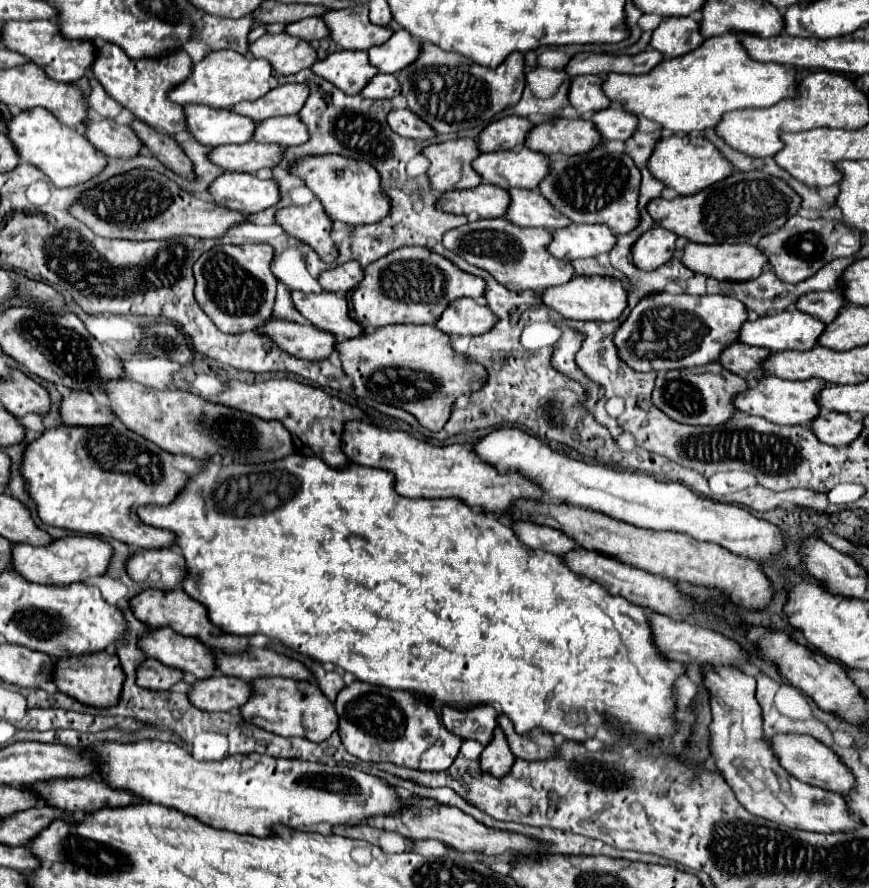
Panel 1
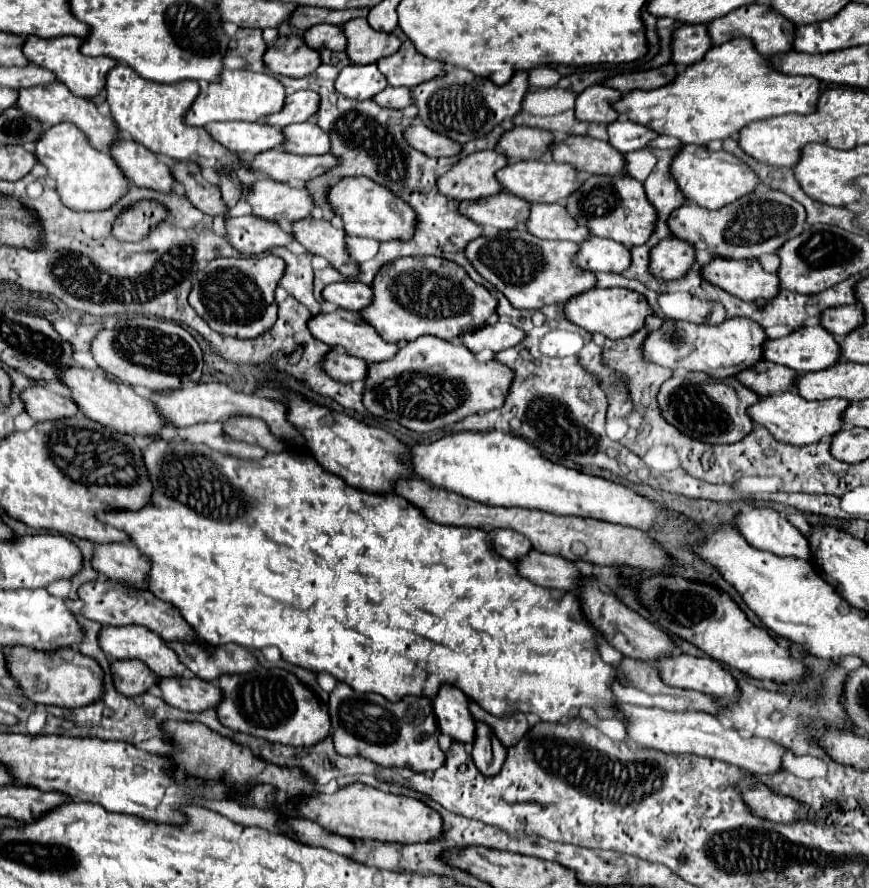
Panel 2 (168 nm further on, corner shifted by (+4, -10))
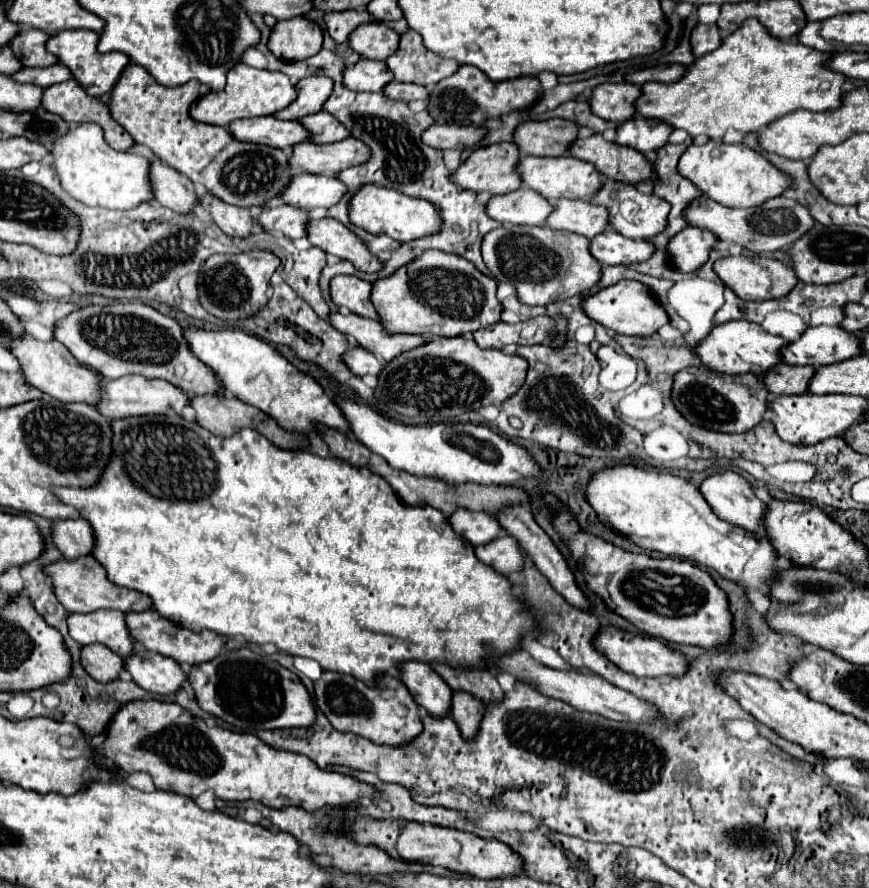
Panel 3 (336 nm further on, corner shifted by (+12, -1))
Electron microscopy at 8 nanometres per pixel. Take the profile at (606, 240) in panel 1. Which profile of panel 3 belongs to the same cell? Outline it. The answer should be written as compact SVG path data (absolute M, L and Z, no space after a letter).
M607 230L591 240L591 254L601 264L635 264L645 262L655 252L649 240L623 238L617 230Z

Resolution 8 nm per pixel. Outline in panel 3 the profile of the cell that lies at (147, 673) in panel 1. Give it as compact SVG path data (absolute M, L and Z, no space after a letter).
M81 646L81 666L97 682L111 682L123 670L123 660L107 646Z

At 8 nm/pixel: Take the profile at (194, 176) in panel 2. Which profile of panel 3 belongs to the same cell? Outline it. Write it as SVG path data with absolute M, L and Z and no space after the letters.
M201 196L201 206L211 212L211 216L215 218L215 224L231 236L239 236L239 238L247 238L251 234L255 234L259 230L259 224L255 222L255 218L249 214L247 208L237 208L231 204L221 202L215 196Z

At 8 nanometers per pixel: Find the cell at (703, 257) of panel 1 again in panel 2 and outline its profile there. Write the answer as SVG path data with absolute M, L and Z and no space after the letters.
M715 257L701 269L705 281L723 291L743 299L773 299L779 291L779 277L775 273L767 273L757 259L723 259Z

